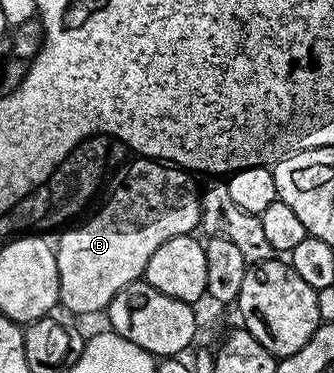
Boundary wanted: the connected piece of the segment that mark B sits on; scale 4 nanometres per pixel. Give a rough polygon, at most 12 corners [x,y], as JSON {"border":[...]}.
{"border":[[151,159],[55,242],[60,304],[102,312],[200,224],[193,174]]}

